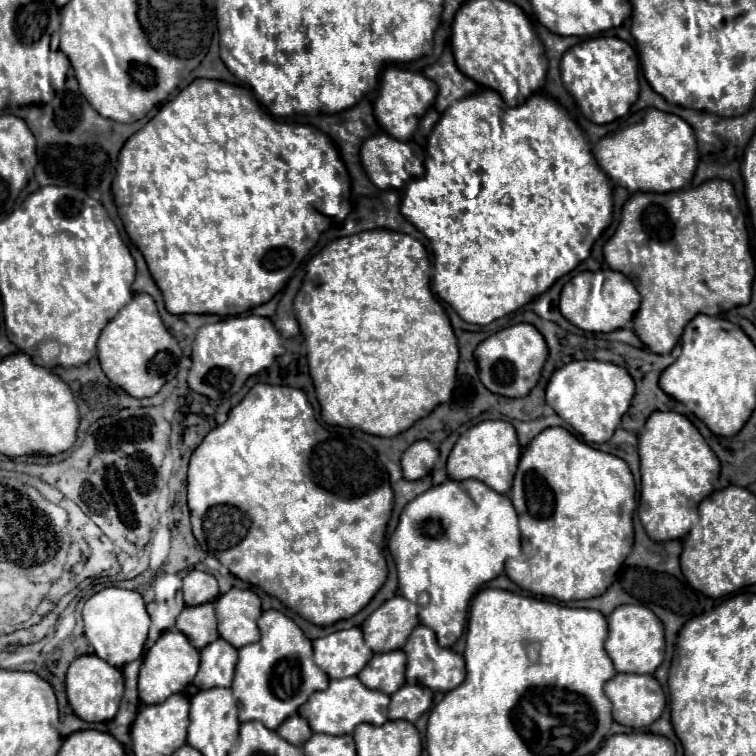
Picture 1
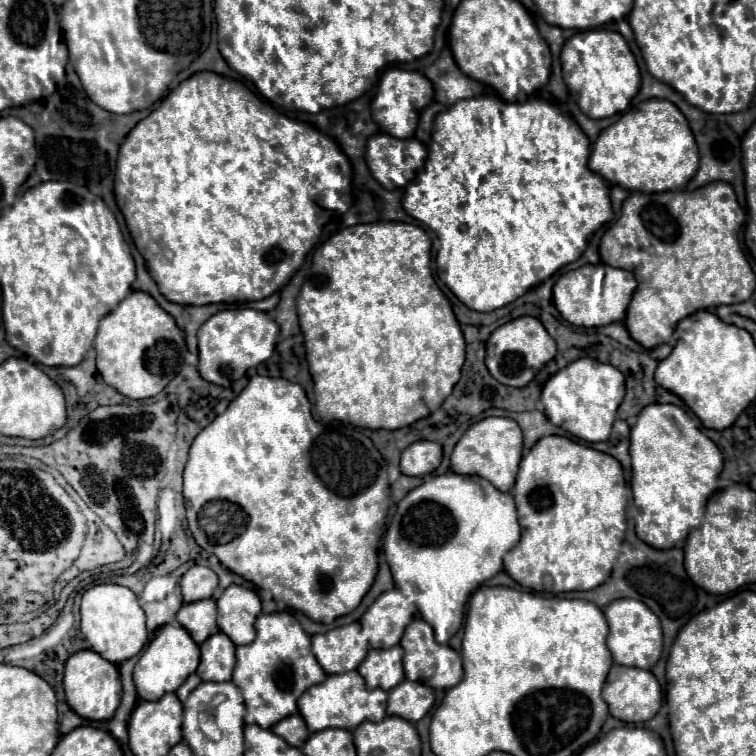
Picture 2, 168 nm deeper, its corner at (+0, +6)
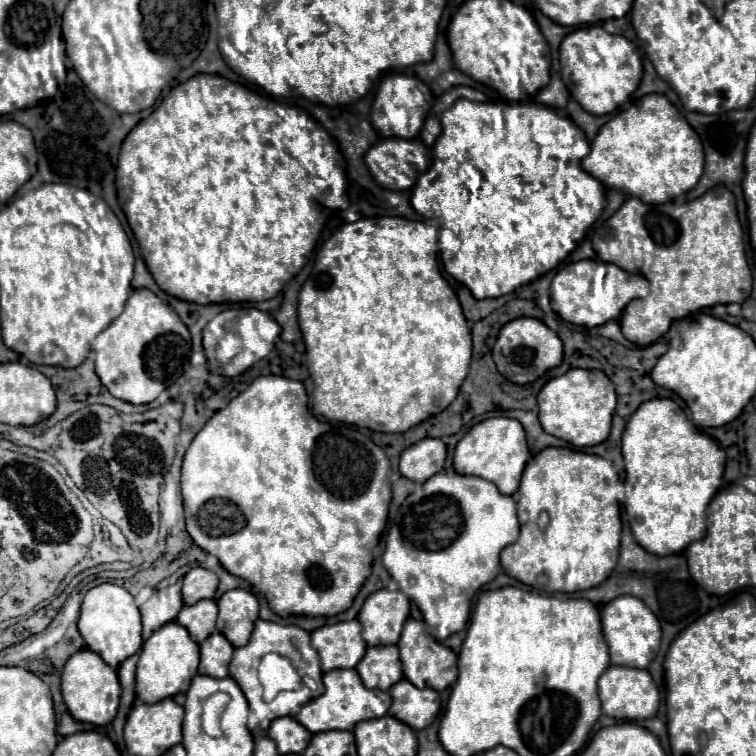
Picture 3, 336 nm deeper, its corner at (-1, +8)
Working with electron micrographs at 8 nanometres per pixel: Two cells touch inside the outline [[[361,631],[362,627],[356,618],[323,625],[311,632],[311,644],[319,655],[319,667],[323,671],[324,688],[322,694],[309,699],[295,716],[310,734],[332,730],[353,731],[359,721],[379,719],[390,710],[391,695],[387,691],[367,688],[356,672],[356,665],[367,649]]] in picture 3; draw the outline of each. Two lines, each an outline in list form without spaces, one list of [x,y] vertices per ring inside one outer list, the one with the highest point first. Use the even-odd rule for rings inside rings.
[[[356,619],[327,624],[311,632],[311,644],[319,655],[323,672],[356,668],[367,643],[362,638],[362,627]]]
[[[356,668],[323,672],[322,683],[324,683],[322,694],[309,699],[295,716],[310,734],[332,730],[353,731],[359,721],[379,719],[390,710],[391,695],[387,691],[364,686]]]

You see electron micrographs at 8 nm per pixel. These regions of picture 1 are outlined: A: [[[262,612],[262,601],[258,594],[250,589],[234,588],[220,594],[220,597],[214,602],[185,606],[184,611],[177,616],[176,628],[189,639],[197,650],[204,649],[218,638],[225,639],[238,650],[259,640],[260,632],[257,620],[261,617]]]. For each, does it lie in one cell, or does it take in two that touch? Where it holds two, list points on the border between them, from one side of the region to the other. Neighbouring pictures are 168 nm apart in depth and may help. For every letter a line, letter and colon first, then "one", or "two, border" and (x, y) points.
A: two, border (213, 602), (217, 631), (220, 637)

